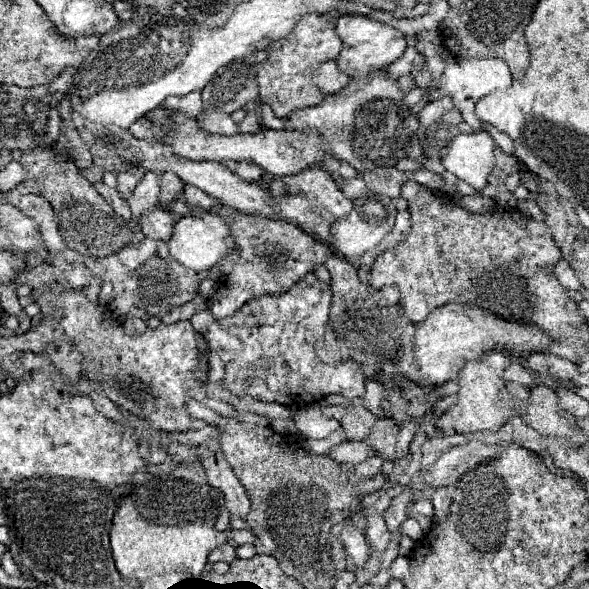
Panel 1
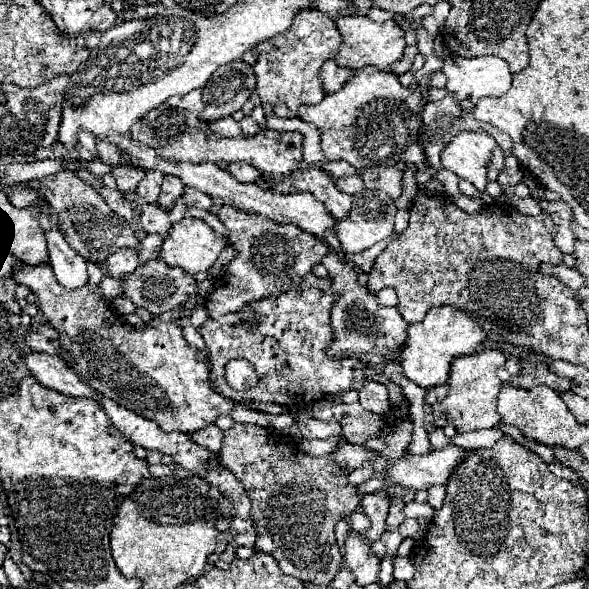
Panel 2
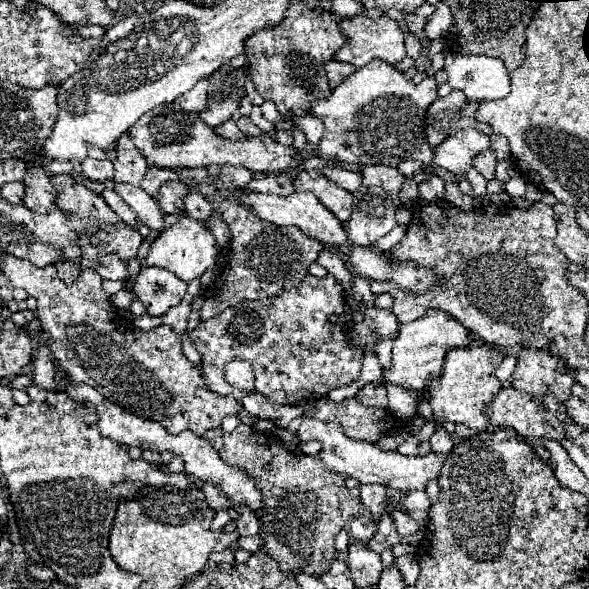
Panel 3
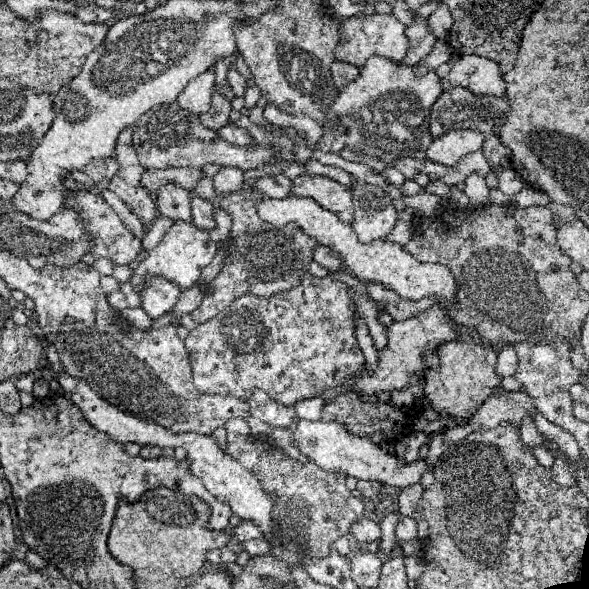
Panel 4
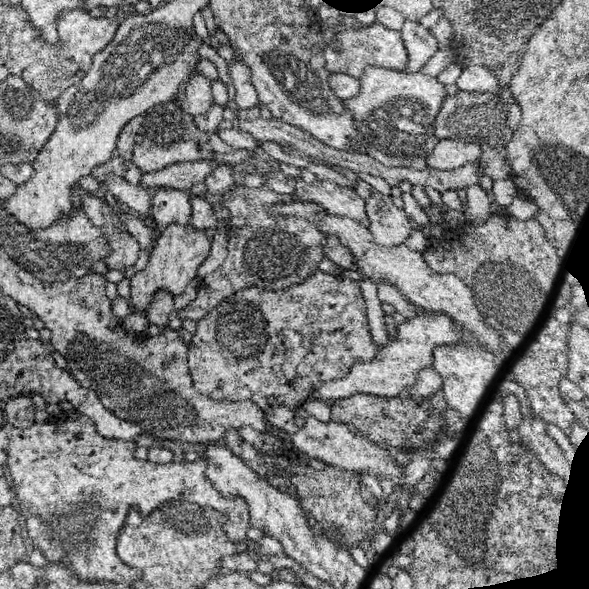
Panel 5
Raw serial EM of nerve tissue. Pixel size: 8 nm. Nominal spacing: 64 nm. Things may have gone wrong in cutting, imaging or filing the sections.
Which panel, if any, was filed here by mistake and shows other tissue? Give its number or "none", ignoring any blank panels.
none

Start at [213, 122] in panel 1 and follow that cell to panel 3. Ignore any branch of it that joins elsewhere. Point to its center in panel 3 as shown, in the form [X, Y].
[229, 130]

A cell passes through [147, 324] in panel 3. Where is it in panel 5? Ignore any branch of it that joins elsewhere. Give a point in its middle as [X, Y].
[137, 322]

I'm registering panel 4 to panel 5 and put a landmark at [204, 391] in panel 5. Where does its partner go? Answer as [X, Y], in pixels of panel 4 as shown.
[200, 387]

